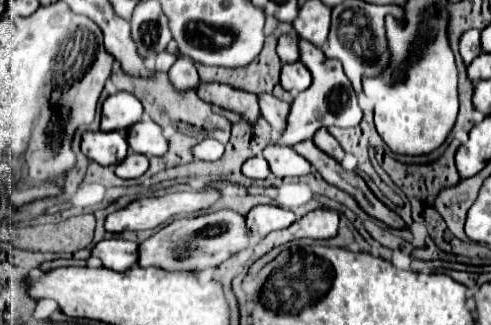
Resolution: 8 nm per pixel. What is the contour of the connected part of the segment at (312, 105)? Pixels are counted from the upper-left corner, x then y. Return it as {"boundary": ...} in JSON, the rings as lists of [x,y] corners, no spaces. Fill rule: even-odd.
{"boundary":[[[280,22],[278,24],[278,34],[290,34],[296,38],[298,42],[298,48],[300,48],[300,62],[310,70],[312,74],[312,84],[308,90],[300,92],[294,100],[292,100],[292,108],[290,108],[290,114],[286,118],[286,128],[282,130],[282,134],[278,136],[278,140],[274,140],[276,146],[294,146],[298,142],[304,142],[308,138],[314,136],[314,132],[322,126],[358,126],[360,120],[362,120],[362,112],[360,112],[360,106],[358,106],[358,100],[356,100],[356,92],[350,84],[350,80],[346,78],[344,70],[342,70],[342,64],[334,58],[328,58],[318,46],[302,40],[300,36],[296,36],[292,24],[284,24]]]}

